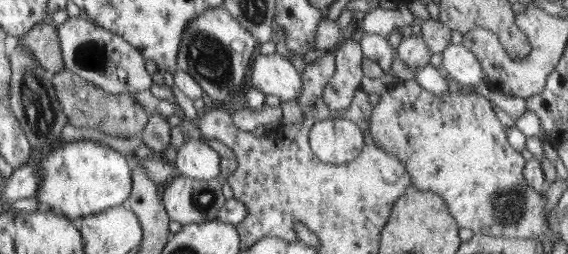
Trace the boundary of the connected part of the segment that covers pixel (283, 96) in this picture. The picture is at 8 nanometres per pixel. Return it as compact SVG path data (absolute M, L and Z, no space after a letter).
M281 51L254 56L246 84L265 95L277 96L281 101L298 100L302 91L300 72Z

